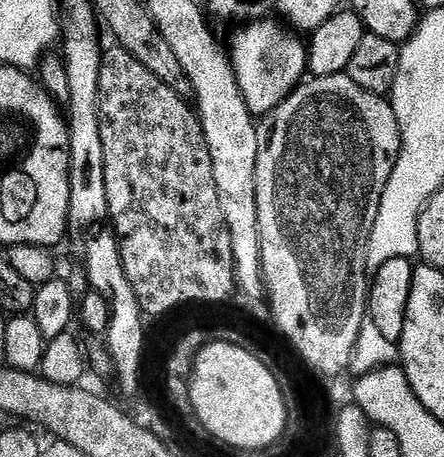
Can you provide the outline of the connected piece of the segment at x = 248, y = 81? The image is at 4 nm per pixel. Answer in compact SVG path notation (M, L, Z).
M264 20L245 24L245 29L233 39L232 49L230 47L232 72L253 115L265 115L280 106L308 73L308 45L296 37L287 37L274 22Z

